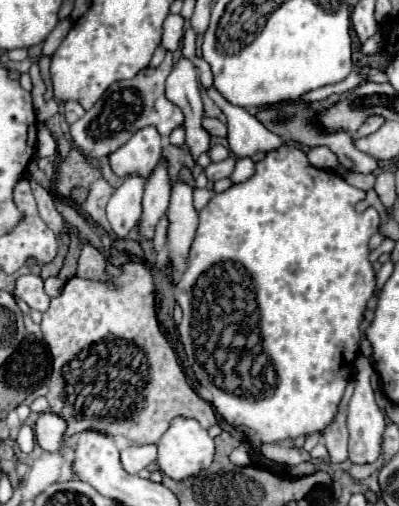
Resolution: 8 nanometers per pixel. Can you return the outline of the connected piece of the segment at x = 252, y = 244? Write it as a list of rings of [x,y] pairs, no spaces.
[[[281,145],[275,151],[269,151],[265,159],[255,163],[255,173],[237,185],[231,185],[227,191],[213,195],[207,207],[199,211],[199,227],[191,245],[189,267],[181,281],[177,283],[185,291],[185,301],[191,307],[191,313],[183,313],[179,323],[179,337],[187,353],[187,363],[193,369],[195,377],[203,387],[207,387],[213,395],[213,407],[219,415],[225,417],[229,425],[237,425],[245,431],[245,435],[253,441],[279,443],[283,439],[295,439],[299,435],[323,433],[335,419],[339,411],[339,403],[343,399],[345,387],[353,375],[355,359],[359,351],[361,329],[359,321],[363,321],[363,313],[367,301],[375,291],[375,271],[369,261],[369,239],[379,231],[379,213],[373,207],[359,209],[365,199],[365,191],[349,185],[341,175],[327,169],[317,169],[309,163],[305,151],[293,145]]]

